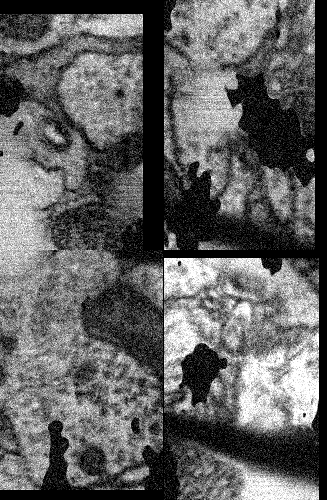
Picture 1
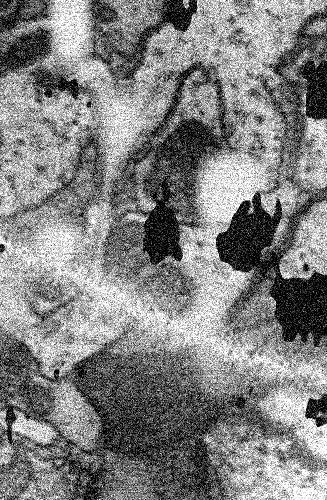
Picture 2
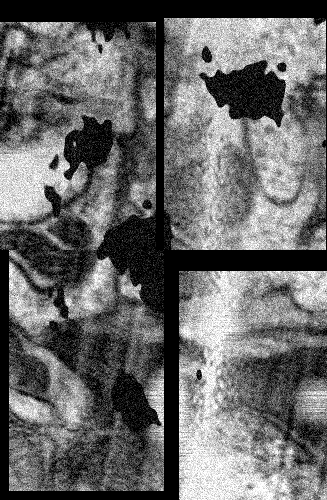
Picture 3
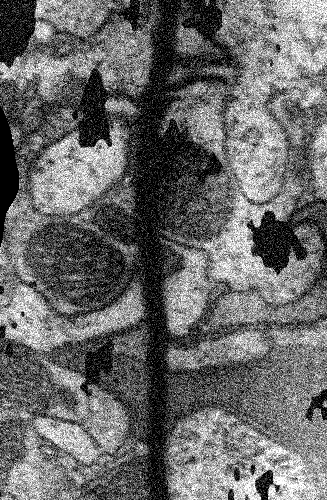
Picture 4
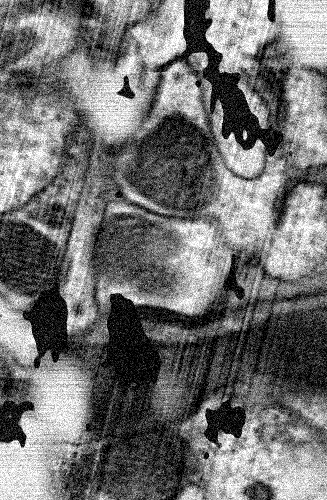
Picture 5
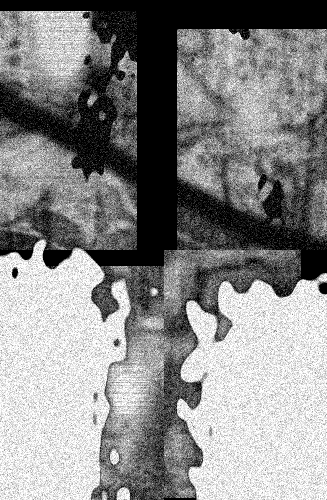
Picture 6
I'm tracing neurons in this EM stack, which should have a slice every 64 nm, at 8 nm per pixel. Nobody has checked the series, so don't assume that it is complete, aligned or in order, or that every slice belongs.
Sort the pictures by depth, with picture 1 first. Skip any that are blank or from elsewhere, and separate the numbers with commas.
1, 6, 4, 3, 5, 2

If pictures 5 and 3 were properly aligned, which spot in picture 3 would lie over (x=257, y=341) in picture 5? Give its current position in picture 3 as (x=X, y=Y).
(x=275, y=370)

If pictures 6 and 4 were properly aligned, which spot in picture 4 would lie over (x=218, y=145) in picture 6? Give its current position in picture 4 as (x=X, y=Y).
(x=221, y=86)

